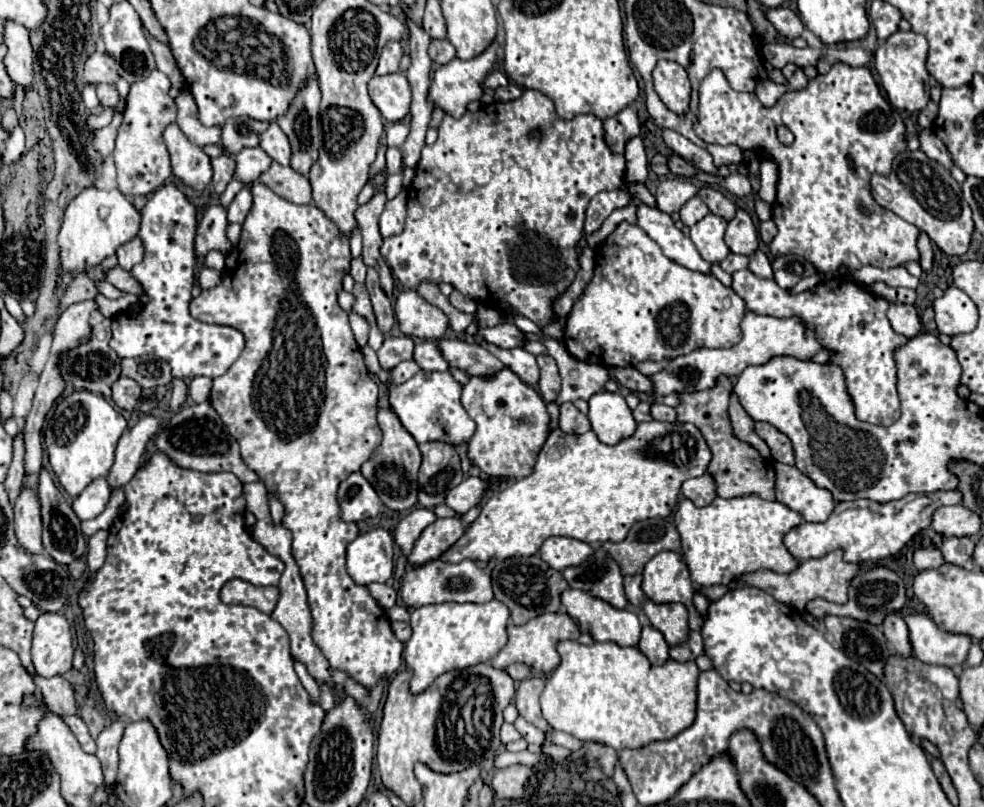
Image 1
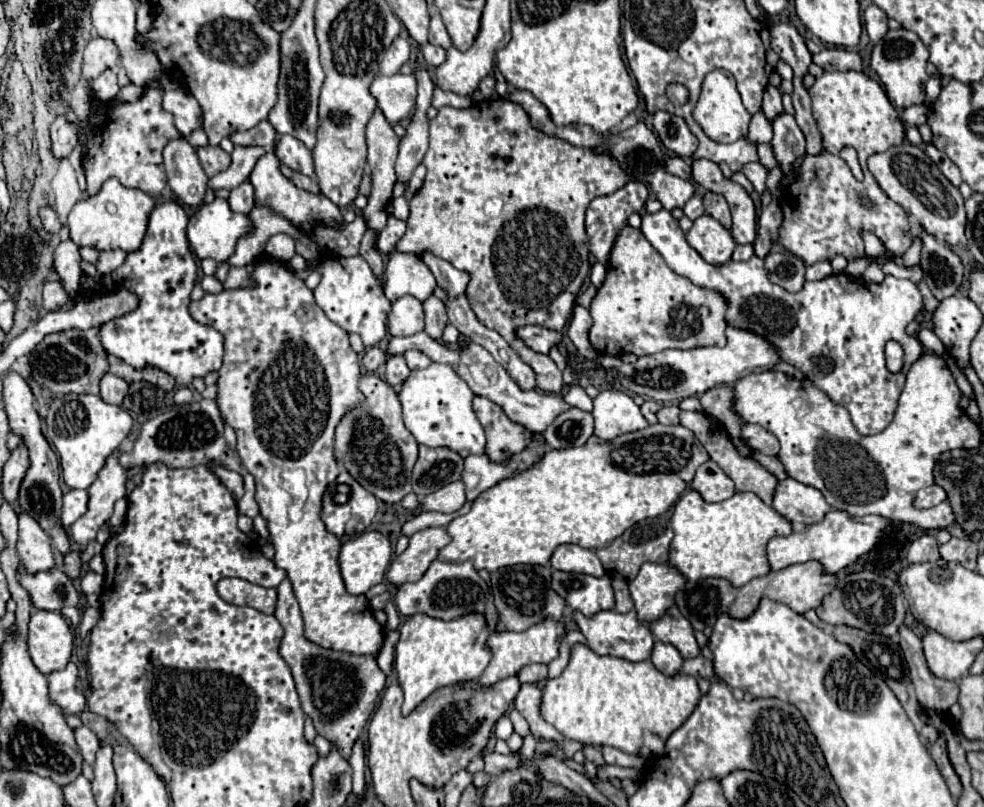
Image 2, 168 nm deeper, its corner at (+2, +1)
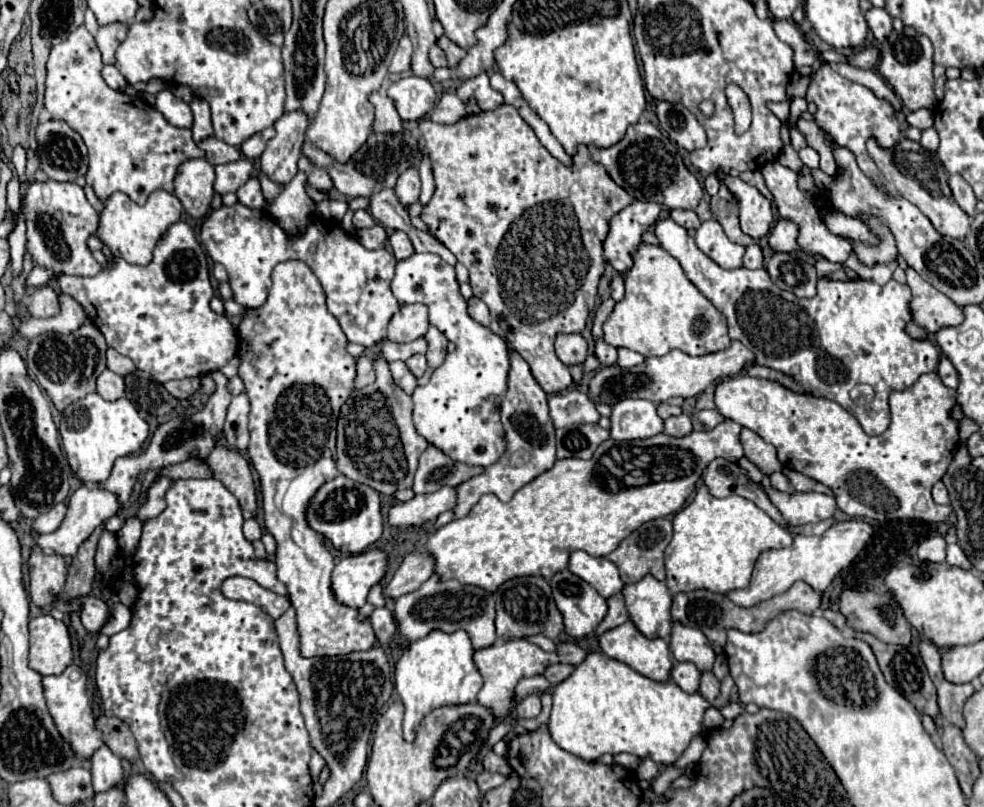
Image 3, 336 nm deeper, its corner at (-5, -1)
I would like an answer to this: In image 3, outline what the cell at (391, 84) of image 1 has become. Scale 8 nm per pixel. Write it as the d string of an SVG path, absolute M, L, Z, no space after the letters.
M406 77L390 85L388 95L394 99L398 115L406 121L422 119L436 101L436 91L428 79L422 77Z

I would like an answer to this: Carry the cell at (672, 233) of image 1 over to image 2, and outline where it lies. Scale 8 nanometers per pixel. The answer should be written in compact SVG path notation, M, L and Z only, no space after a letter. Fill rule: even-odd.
M665 209L653 215L645 213L641 217L641 231L677 275L687 277L699 287L723 293L729 301L727 321L767 337L779 349L783 361L799 367L821 391L851 413L859 433L881 433L893 421L905 375L911 363L923 353L919 339L905 331L923 307L915 283L891 275L887 275L883 283L867 283L839 273L821 281L807 281L801 291L789 293L769 281L763 261L755 255L739 263L707 263L685 241L677 219ZM889 339L899 341L905 351L903 369L899 373L891 373L885 367L885 343Z

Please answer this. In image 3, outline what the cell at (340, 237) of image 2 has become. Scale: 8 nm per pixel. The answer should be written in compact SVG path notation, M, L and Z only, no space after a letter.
M358 209L356 213L354 213L354 227L356 229L364 229L364 227L372 227L376 221L372 219L372 215L366 211L366 209Z

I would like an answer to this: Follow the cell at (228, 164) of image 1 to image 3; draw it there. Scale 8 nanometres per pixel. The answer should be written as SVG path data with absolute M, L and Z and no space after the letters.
M206 137L198 143L200 149L206 151L206 159L212 163L212 165L220 165L220 163L230 163L230 161L238 161L242 155L240 155L240 149L234 147L234 145L228 145L216 137Z

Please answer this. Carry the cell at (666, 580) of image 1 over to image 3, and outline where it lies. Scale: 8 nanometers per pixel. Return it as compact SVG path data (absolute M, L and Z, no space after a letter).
M646 575L638 583L624 585L622 595L628 607L630 621L644 637L666 639L670 635L672 595L664 581L658 581L652 575Z

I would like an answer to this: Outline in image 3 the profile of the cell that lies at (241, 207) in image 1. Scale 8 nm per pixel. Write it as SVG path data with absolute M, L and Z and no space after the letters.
M250 177L250 179L236 191L236 195L238 195L238 201L240 201L242 205L252 207L252 209L262 209L264 203L266 203L266 199L264 199L264 195L262 195L262 191L260 191L260 183L258 183L256 177Z

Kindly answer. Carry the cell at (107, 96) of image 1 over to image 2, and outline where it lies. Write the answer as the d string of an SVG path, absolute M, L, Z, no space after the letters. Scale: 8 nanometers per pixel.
M107 69L103 71L97 79L91 81L91 89L93 89L93 95L97 99L101 99L103 103L109 103L115 99L115 95L119 93L119 85L117 85L117 75L113 69Z

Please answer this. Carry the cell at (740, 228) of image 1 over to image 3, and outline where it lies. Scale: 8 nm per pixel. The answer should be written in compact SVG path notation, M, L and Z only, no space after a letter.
M726 177L726 187L738 199L740 207L740 227L746 235L762 239L772 227L772 205L770 201L752 185L744 183L740 177Z

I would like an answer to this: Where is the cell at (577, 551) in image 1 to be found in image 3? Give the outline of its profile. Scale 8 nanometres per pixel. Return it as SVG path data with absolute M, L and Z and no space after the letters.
M576 551L570 555L568 569L586 583L590 583L604 599L618 595L624 587L616 565L606 557L592 557L584 551Z

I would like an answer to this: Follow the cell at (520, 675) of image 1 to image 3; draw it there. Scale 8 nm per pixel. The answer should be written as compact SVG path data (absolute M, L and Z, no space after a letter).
M556 663L556 665L550 665L546 671L544 671L544 677L552 683L552 685L558 685L562 683L564 679L568 679L568 675L574 671L572 665L568 663Z

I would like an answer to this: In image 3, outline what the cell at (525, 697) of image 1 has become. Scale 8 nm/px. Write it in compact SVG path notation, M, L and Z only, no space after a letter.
M528 695L516 703L518 719L528 719L528 717L538 717L540 715L540 697L538 695Z

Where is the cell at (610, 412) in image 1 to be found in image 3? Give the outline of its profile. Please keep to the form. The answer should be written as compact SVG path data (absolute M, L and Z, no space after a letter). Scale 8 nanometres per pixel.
M624 399L612 407L612 427L610 427L610 437L616 441L632 441L632 439L648 439L658 433L662 433L664 425L660 415L656 413L656 403L646 401L646 399Z

